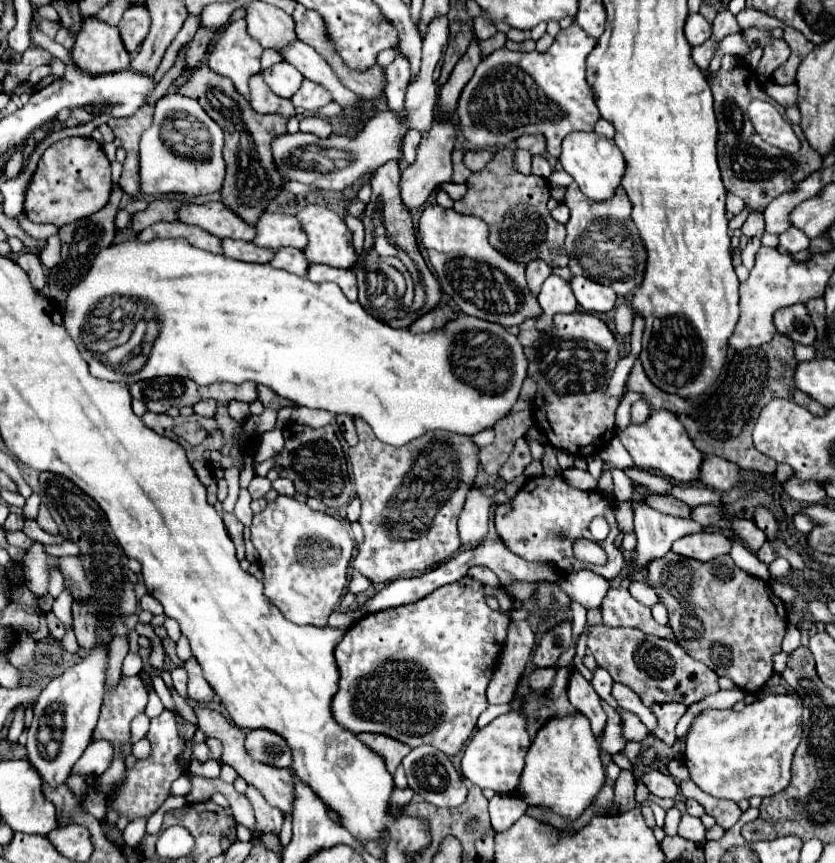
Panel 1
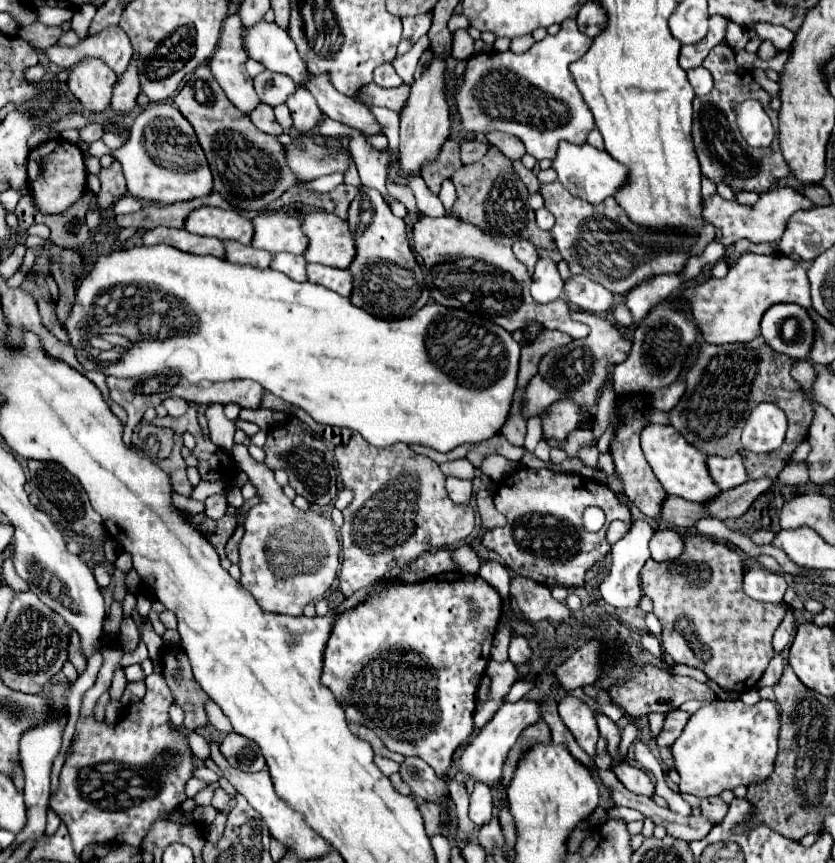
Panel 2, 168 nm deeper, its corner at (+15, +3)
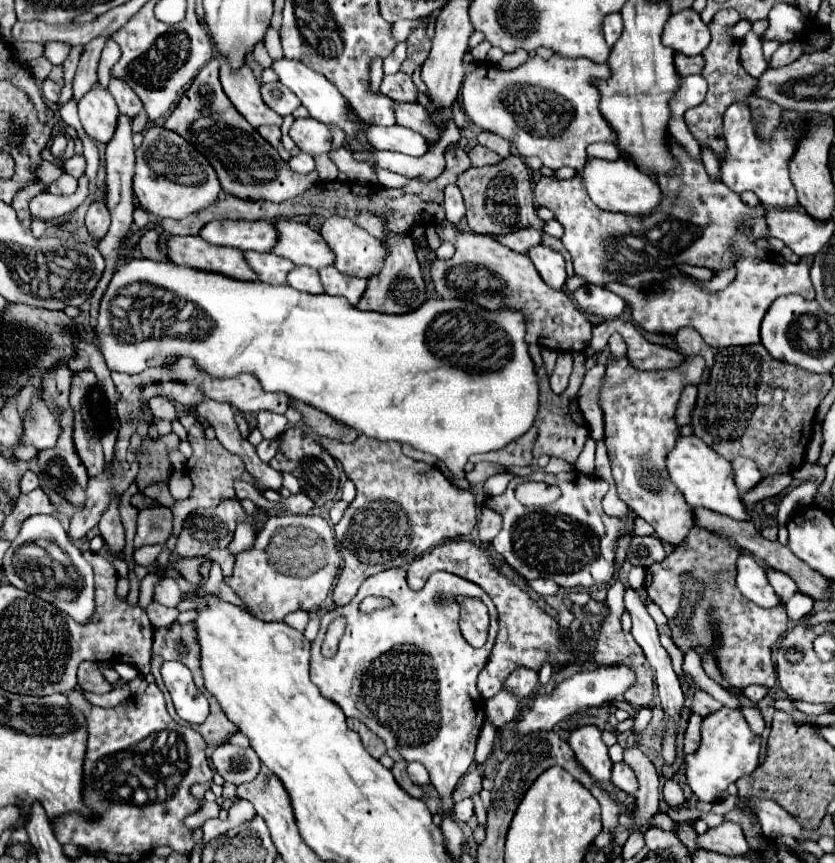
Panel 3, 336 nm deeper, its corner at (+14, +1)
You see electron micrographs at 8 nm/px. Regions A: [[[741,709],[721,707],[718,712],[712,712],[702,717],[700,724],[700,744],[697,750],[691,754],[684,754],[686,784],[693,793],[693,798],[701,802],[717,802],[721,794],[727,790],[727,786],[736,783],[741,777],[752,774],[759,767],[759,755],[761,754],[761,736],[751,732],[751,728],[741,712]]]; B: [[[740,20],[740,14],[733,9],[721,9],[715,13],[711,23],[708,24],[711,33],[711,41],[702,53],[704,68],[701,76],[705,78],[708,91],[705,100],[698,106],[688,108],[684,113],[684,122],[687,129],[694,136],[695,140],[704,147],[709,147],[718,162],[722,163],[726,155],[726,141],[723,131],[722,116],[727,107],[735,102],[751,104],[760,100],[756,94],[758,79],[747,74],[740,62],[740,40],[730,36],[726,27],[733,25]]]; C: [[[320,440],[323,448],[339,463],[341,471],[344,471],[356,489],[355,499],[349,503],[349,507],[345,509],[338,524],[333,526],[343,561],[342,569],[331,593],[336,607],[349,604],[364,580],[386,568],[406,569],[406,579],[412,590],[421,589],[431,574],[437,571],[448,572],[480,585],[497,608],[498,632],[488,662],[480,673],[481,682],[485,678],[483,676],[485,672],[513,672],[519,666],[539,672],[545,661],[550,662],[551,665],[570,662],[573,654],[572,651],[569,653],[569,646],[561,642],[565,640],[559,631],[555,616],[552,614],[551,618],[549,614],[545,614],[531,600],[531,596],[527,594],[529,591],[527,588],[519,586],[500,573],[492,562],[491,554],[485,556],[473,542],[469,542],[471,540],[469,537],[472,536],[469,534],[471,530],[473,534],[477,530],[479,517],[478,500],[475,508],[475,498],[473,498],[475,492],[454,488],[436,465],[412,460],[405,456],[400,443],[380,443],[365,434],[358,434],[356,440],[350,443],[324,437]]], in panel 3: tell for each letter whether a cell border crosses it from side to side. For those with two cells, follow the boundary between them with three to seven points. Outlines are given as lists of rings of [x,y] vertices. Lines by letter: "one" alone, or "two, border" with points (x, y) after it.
A: one
B: one
C: two, border (468, 538), (460, 537), (444, 541), (425, 551), (405, 568)

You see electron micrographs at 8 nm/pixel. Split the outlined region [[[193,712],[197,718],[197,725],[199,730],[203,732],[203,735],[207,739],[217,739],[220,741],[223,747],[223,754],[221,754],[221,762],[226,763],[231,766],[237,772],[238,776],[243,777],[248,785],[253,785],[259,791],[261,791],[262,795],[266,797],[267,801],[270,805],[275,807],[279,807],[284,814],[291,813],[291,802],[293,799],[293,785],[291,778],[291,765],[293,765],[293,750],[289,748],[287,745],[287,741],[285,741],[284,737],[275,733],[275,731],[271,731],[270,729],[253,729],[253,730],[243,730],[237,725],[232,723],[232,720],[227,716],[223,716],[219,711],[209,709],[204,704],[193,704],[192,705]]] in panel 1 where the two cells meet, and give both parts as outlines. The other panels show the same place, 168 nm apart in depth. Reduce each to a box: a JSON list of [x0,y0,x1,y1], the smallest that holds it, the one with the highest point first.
[[193,704,293,814],[245,729,293,769]]

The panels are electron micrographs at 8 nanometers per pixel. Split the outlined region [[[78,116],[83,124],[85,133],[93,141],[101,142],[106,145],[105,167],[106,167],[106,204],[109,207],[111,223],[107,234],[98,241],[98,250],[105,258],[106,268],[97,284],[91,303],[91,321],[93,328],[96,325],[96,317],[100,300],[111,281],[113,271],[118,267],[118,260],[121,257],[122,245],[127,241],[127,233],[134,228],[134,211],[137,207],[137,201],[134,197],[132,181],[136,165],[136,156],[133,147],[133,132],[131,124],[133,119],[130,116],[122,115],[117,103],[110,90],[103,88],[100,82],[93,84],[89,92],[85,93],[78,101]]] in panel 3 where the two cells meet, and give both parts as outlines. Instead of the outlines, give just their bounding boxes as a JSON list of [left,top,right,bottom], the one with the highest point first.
[[78,81,120,144],[90,113,137,328]]

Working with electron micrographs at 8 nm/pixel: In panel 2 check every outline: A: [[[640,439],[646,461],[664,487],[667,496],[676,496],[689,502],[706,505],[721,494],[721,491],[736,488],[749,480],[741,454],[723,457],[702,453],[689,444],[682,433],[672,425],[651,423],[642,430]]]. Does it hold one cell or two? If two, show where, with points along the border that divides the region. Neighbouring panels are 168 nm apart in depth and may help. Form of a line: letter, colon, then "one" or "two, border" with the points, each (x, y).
A: two, border (709, 455), (706, 458), (707, 469), (720, 491)

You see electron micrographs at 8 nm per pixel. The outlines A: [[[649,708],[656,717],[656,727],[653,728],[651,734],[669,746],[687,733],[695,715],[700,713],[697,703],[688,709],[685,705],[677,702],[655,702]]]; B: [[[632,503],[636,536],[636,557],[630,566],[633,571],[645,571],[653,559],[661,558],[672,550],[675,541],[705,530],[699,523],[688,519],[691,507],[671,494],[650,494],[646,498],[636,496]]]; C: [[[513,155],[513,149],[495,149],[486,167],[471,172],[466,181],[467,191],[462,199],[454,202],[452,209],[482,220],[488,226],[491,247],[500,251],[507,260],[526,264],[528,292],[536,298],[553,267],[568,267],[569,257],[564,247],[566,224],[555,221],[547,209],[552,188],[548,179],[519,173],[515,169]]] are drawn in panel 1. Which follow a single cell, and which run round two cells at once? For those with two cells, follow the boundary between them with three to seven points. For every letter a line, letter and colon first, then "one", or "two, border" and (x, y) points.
A: two, border (687, 708), (675, 725), (674, 733), (676, 738)
B: two, border (644, 498), (648, 504), (661, 512), (687, 519)
C: two, border (526, 264), (534, 259), (542, 259), (552, 267)

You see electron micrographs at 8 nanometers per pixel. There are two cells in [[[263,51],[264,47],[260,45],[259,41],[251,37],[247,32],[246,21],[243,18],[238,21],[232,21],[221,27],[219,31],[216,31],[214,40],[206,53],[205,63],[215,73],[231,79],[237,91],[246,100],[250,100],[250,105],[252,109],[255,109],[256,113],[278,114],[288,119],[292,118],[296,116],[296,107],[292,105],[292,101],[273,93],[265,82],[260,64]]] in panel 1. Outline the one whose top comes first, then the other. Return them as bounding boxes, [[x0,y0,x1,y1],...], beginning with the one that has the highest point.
[[205,18,264,100],[248,72,296,119]]

